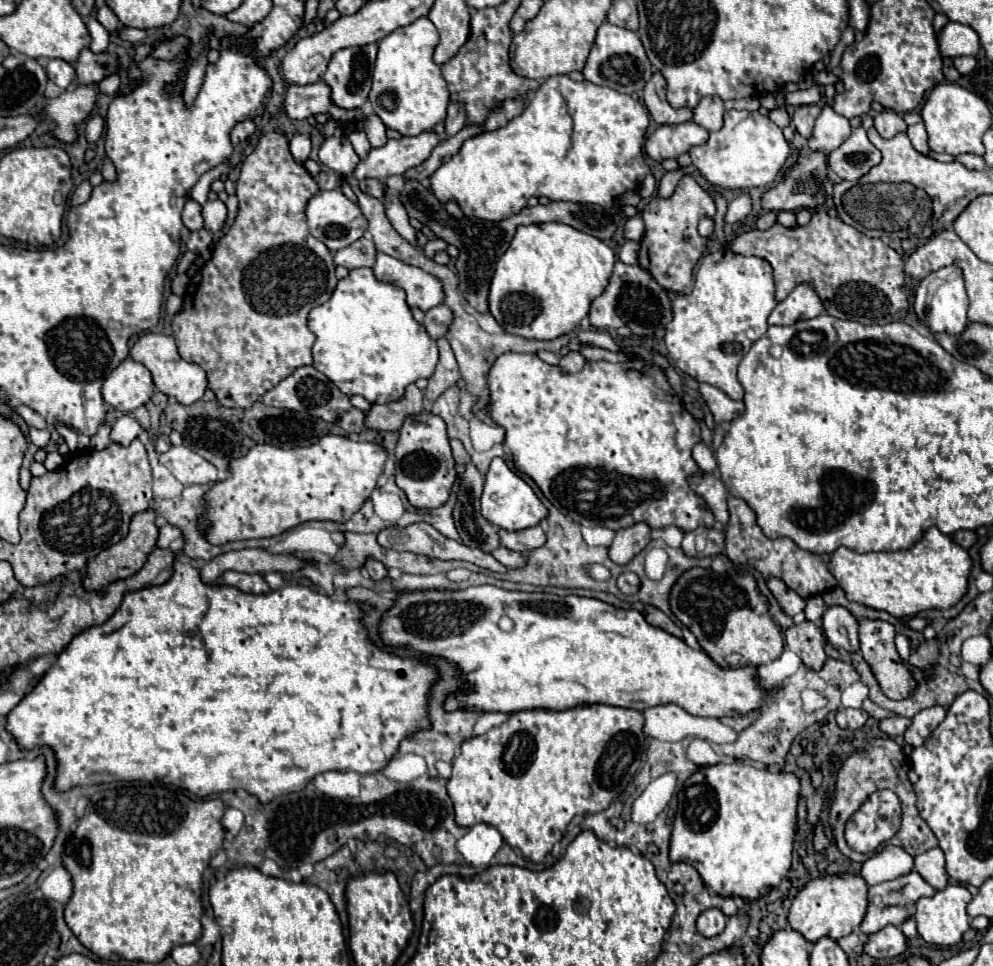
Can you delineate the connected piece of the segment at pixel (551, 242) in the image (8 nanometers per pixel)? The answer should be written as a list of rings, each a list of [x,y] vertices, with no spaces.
[[[533,223],[517,227],[491,279],[489,311],[507,333],[537,341],[557,339],[571,333],[589,313],[589,305],[603,293],[613,265],[615,253],[603,241],[571,225]]]

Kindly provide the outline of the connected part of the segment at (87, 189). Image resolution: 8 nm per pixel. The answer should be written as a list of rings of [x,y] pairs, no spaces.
[[[83,181],[75,191],[73,191],[73,195],[71,195],[71,199],[69,199],[69,203],[71,203],[71,207],[75,207],[75,205],[83,205],[85,201],[89,201],[89,197],[91,197],[91,185],[89,185],[89,181]]]

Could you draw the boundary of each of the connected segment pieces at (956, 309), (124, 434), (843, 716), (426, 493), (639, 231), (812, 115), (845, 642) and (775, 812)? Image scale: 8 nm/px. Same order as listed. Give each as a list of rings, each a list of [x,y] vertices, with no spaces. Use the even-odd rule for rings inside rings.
[[[955,265],[943,267],[943,269],[927,275],[915,291],[915,313],[921,321],[921,325],[929,329],[929,333],[945,331],[949,335],[961,335],[969,323],[967,307],[969,307],[969,299],[967,299],[965,287],[963,287],[961,269],[957,269]]]
[[[123,415],[123,417],[119,417],[113,423],[111,433],[109,433],[109,439],[111,439],[111,443],[117,443],[117,445],[127,447],[141,431],[143,431],[141,425],[131,415]]]
[[[839,709],[837,711],[837,725],[843,729],[859,729],[867,721],[867,713],[863,709]]]
[[[429,411],[407,417],[405,425],[399,431],[394,454],[395,483],[399,489],[405,491],[409,503],[415,509],[435,509],[447,501],[449,489],[455,481],[455,473],[445,423],[441,421],[441,417],[433,417],[433,413]]]
[[[631,217],[625,223],[625,239],[639,241],[641,237],[643,237],[643,221],[641,221],[641,217]]]
[[[818,104],[811,105],[801,105],[801,107],[797,107],[795,109],[795,113],[793,113],[793,125],[795,125],[795,129],[803,135],[803,137],[811,137],[811,129],[813,129],[813,123],[815,123],[815,119],[817,119],[817,115],[821,113],[822,107]]]
[[[839,605],[827,607],[823,613],[823,631],[827,643],[833,647],[843,647],[845,651],[859,651],[859,641],[857,641],[857,619]]]
[[[717,763],[693,773],[677,791],[677,815],[671,831],[669,859],[693,865],[703,883],[717,895],[757,899],[779,885],[791,867],[795,823],[797,823],[799,779],[793,773],[771,773],[769,769],[755,769],[751,765]]]

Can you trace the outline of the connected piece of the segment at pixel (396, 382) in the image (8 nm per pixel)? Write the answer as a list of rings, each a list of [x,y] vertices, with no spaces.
[[[371,269],[349,271],[349,275],[337,283],[331,299],[311,309],[309,329],[317,337],[313,345],[313,367],[327,375],[329,381],[349,397],[363,395],[373,403],[397,401],[409,383],[415,383],[419,377],[431,377],[437,365],[437,345],[425,327],[413,319],[403,289],[377,281]]]

